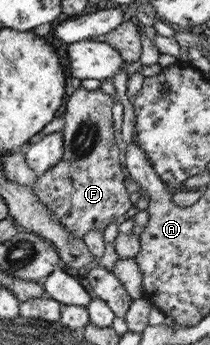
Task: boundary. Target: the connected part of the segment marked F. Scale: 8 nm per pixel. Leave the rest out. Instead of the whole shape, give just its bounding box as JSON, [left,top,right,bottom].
[30,87,131,239]

